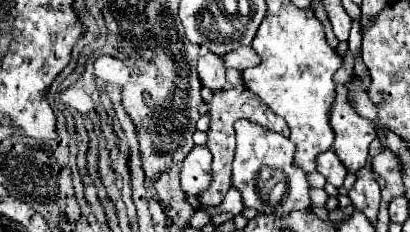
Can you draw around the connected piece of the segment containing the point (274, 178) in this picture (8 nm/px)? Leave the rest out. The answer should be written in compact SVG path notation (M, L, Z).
M249 120L235 122L235 136L237 150L231 182L241 192L245 206L257 208L263 214L289 214L289 210L305 210L311 206L307 174L295 166L295 144L289 138Z

